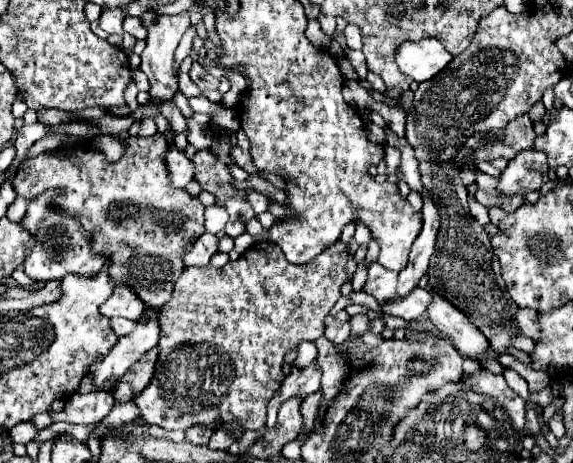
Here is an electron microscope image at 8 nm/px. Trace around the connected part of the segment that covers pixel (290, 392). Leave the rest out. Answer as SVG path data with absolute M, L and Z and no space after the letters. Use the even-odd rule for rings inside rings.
M310 364L306 368L294 368L290 376L286 376L286 380L282 382L282 388L278 390L278 394L268 402L268 420L266 426L272 428L276 424L278 418L278 410L282 406L282 402L286 402L286 398L306 398L314 392L320 390L320 370L316 364Z

